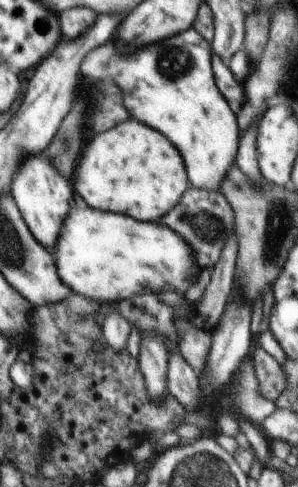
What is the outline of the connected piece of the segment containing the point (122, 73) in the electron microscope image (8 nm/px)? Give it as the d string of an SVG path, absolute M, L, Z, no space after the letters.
M192 27L180 35L146 45L128 55L116 49L116 41L108 41L106 45L93 49L82 60L79 75L86 79L112 79L124 95L124 107L128 109L130 116L165 135L178 149L192 187L220 192L226 173L235 165L241 136L237 116L216 85L212 54L211 44Z

